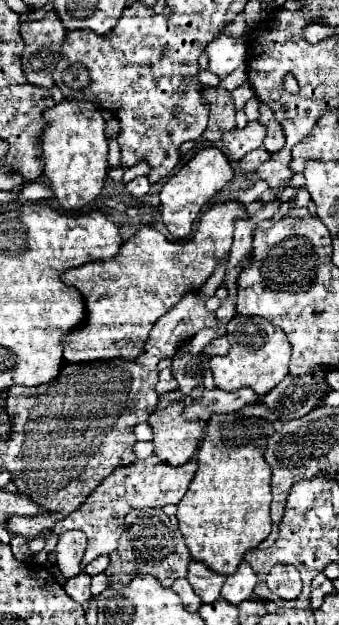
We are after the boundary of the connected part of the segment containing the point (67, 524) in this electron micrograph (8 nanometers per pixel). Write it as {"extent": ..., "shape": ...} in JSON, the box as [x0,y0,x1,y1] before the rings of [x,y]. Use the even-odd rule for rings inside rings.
{"extent":[52,454,196,566],"shape":[[[154,454],[148,460],[136,460],[134,466],[120,466],[86,498],[86,502],[78,510],[68,514],[68,518],[56,522],[52,532],[62,534],[66,530],[82,530],[88,536],[88,548],[82,558],[82,566],[86,566],[96,556],[110,554],[112,550],[116,550],[120,534],[124,530],[124,518],[130,510],[164,508],[166,504],[178,504],[194,478],[196,458],[192,458],[186,466],[174,468],[162,464]]]}

